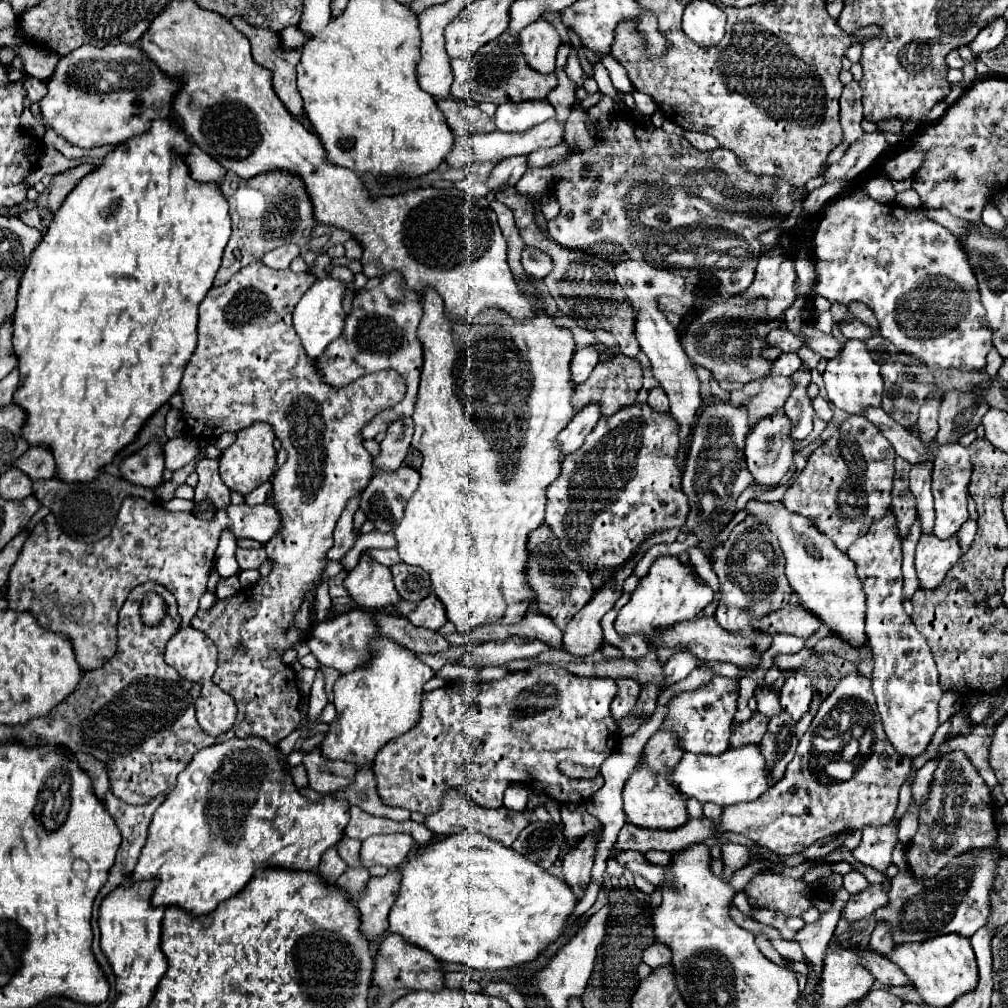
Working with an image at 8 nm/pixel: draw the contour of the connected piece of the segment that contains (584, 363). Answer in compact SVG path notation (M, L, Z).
M585 346L581 350L575 352L573 360L571 360L571 374L573 374L573 382L581 384L589 378L589 374L593 372L595 364L599 362L601 354L595 346Z

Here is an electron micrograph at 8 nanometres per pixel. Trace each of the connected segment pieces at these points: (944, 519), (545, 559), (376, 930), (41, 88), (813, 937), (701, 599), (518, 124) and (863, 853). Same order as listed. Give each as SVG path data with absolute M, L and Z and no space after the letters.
M947 442L945 446L937 446L935 470L933 470L933 498L935 498L937 518L935 518L933 532L939 538L949 538L949 536L957 534L959 528L963 526L963 522L969 518L969 514L967 514L967 502L969 502L967 486L971 482L971 474L973 474L973 462L971 462L965 446L957 444L957 442Z
M545 524L529 534L529 562L525 566L525 578L535 594L533 602L537 604L537 610L547 616L551 612L551 620L559 630L565 628L565 624L589 602L593 594L589 574L579 566L579 562L565 558L565 552L561 552L561 546L557 546L553 530L549 530Z
M395 866L381 878L369 878L359 896L357 908L363 922L361 930L371 942L375 942L375 938L387 928L387 916L393 906L393 898L397 898L397 886L401 886L401 872Z
M25 74L25 90L27 90L27 96L29 96L31 102L39 102L47 92L45 82L35 78L35 76L31 76L31 74Z
M841 888L835 892L833 896L833 908L825 914L821 914L821 918L815 924L805 924L805 928L797 934L797 940L801 942L801 948L817 976L817 982L821 980L821 966L823 966L823 958L827 954L829 942L833 938L835 932L835 924L841 916L841 910L845 906L845 902L851 898L851 894Z
M659 556L649 568L647 576L641 578L639 586L631 594L629 602L619 610L615 630L625 634L643 634L645 638L657 630L657 626L671 626L683 620L697 618L707 604L713 602L713 590L705 580L699 580L691 564L683 564L677 556Z
M547 100L507 102L497 106L495 126L501 132L523 132L553 116L555 116L555 110Z
M893 818L893 822L885 826L865 826L865 830L861 830L863 840L853 850L855 860L879 872L885 872L891 864L891 854L897 844L899 822L901 822L899 818Z

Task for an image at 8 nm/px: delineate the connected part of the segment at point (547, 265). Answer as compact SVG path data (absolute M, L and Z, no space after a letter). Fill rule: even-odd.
M531 246L523 248L521 264L525 268L525 274L531 278L545 278L553 270L553 260L545 252Z

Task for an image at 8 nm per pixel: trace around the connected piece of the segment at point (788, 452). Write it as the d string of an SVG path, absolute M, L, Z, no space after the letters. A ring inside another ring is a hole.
M777 410L769 418L761 418L761 422L757 422L757 426L753 426L751 432L747 434L745 462L747 462L747 468L751 470L757 484L777 486L791 472L795 444L797 444L797 440L789 436L791 428L793 428L793 424L789 422L789 418L785 418L785 412Z

